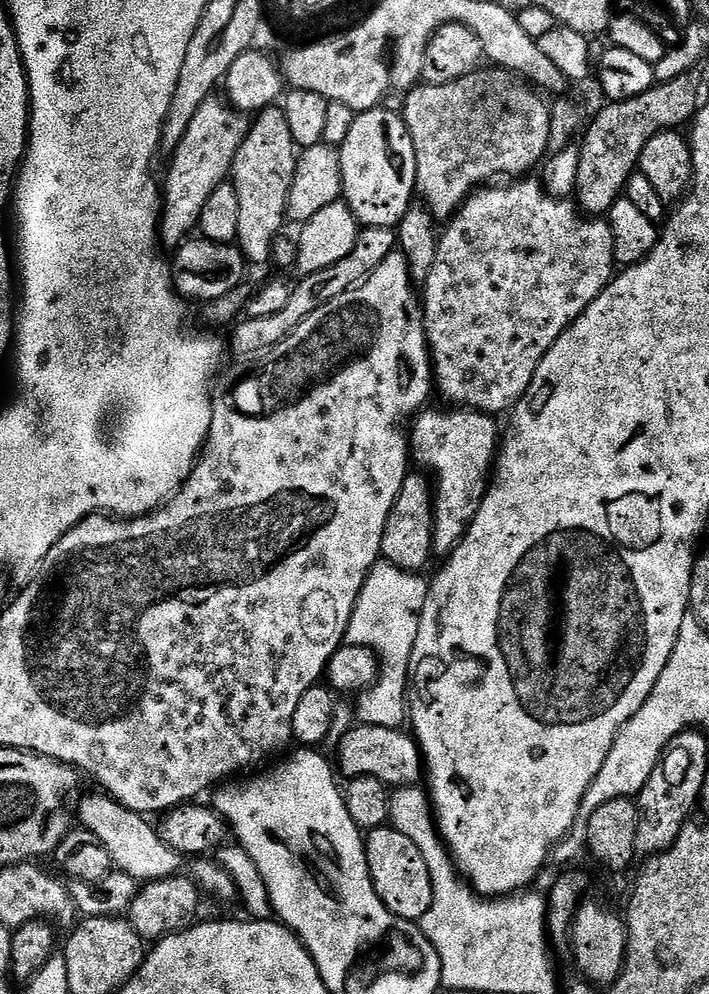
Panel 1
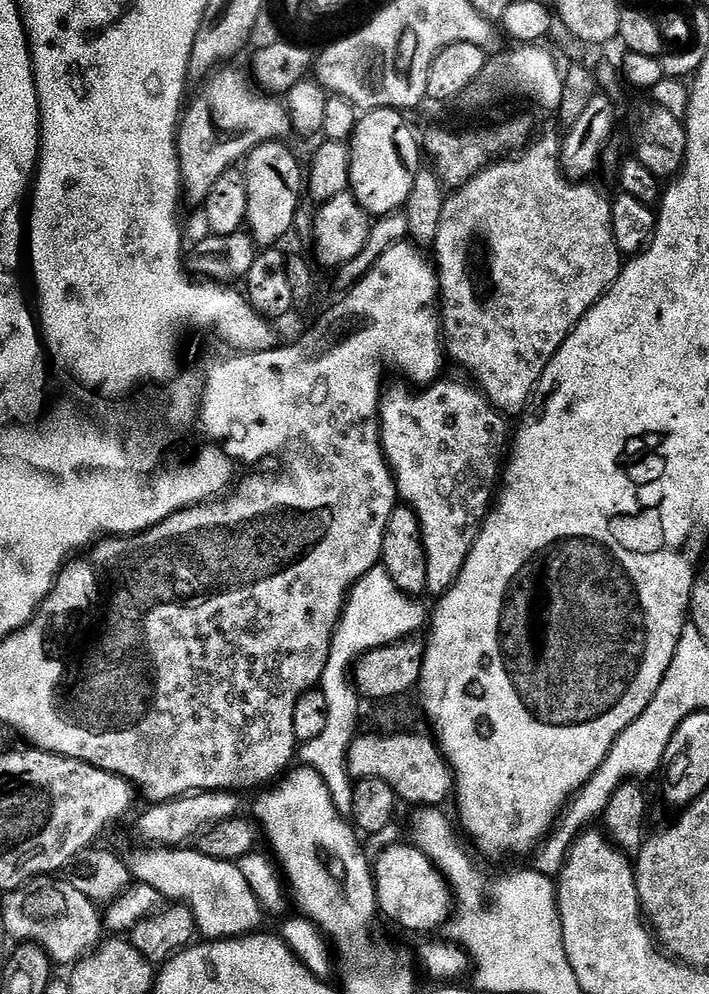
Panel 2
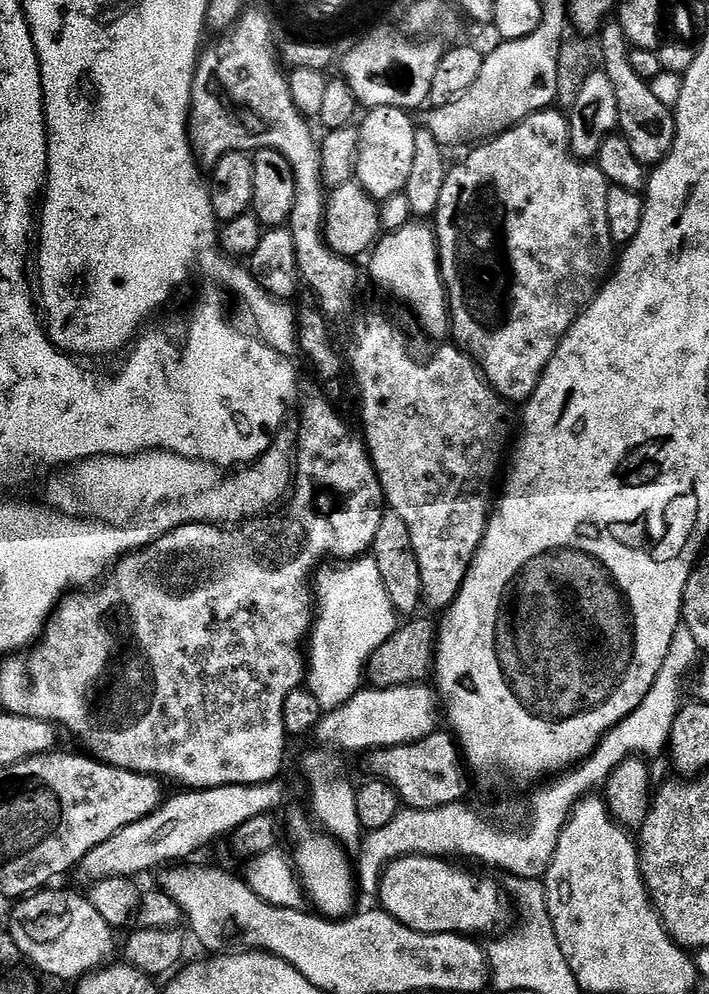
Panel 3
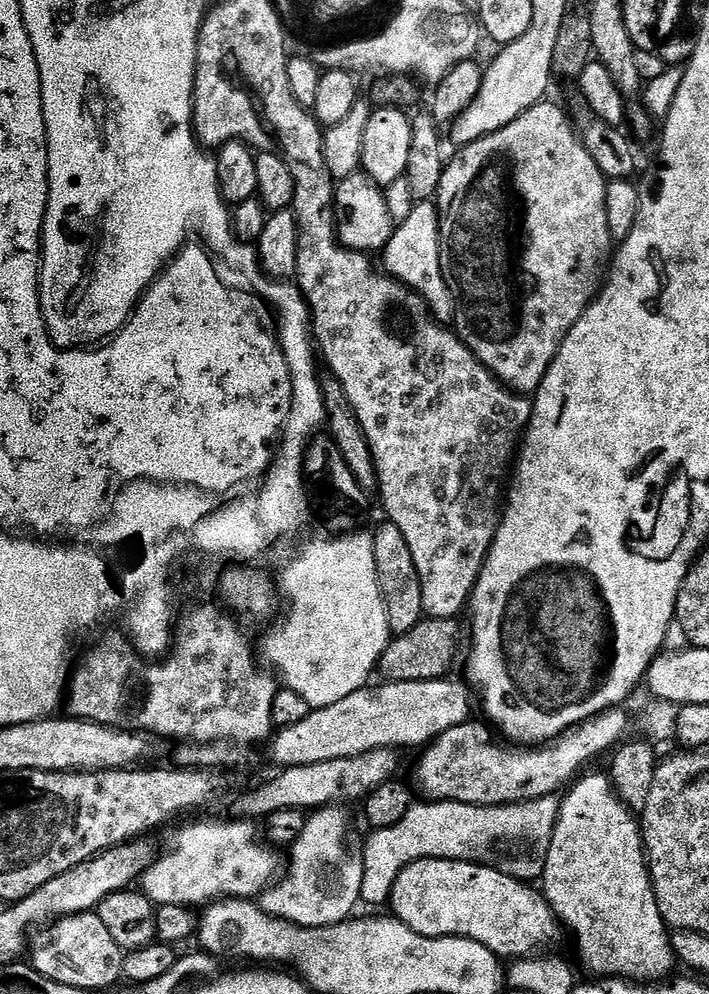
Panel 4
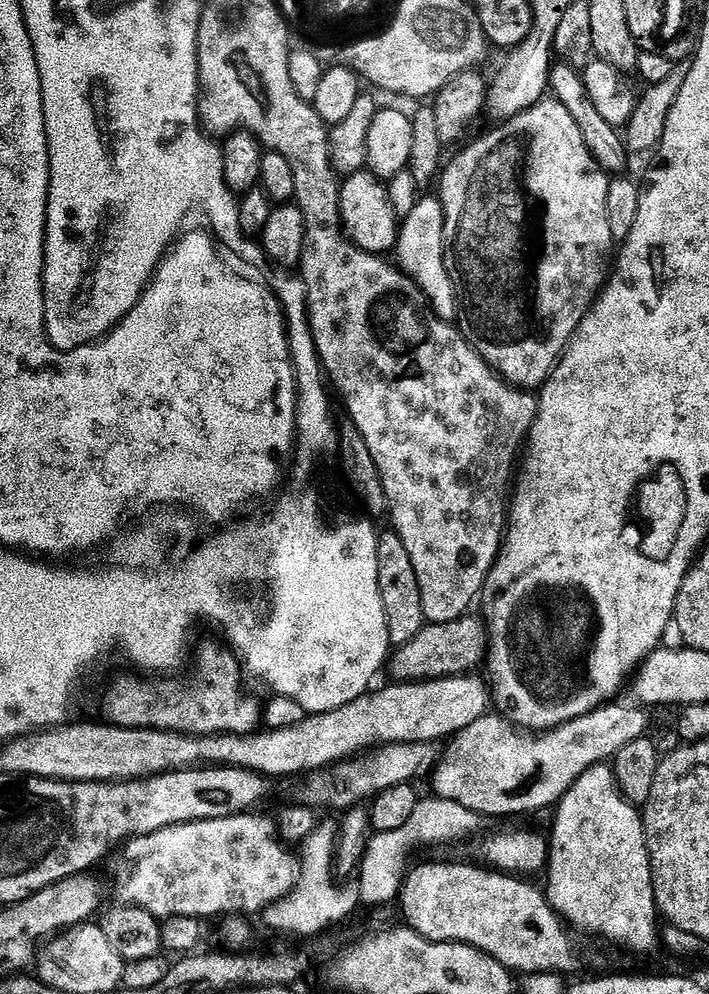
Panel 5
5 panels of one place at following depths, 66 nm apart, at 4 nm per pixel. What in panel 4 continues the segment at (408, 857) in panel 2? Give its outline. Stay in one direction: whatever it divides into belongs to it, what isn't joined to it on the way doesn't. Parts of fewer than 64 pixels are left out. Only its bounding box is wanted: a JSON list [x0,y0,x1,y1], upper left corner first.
[389,859,558,960]

